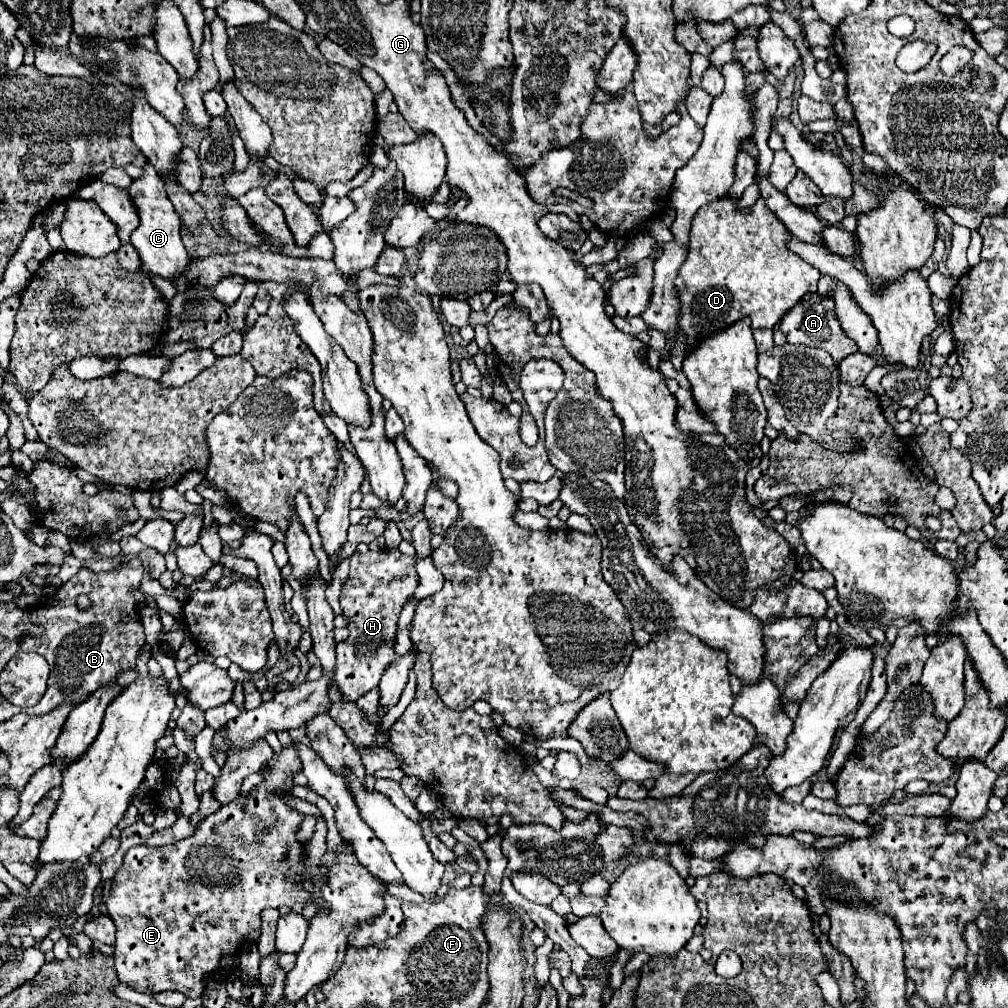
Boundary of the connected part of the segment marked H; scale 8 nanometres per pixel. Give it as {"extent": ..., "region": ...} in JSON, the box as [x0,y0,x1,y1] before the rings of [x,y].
{"extent":[335,549,419,701],"region":[[[381,549],[351,555],[351,573],[341,589],[341,609],[349,617],[349,639],[337,643],[335,683],[345,699],[355,701],[379,685],[383,671],[395,659],[397,621],[411,591],[419,587],[415,573],[415,557],[403,555],[397,549]]]}

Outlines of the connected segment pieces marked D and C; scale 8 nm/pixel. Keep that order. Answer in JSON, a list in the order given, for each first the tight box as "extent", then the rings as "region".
[{"extent":[675,195,819,349],"region":[[[727,195],[715,199],[707,207],[701,207],[693,219],[689,257],[675,279],[681,297],[679,327],[687,333],[687,349],[695,339],[715,333],[743,317],[751,319],[753,329],[771,329],[805,293],[817,291],[819,269],[799,259],[787,247],[791,233],[787,233],[787,227],[763,203],[763,197],[753,207],[743,209],[735,209],[737,201]]]},{"extent":[129,163,189,281],"region":[[[151,163],[145,165],[143,177],[133,181],[133,185],[129,187],[129,195],[131,195],[133,203],[137,205],[139,219],[141,219],[139,227],[131,233],[131,243],[137,249],[139,259],[141,259],[141,271],[145,275],[161,275],[169,281],[175,281],[189,263],[187,249],[181,243],[181,235],[179,235],[179,231],[181,231],[179,215],[175,213],[175,207],[165,193],[163,181],[157,175],[157,171],[151,167]]]}]

